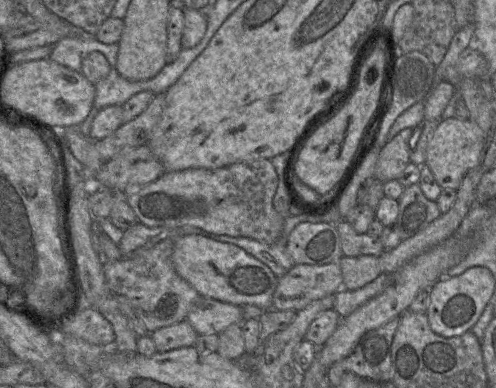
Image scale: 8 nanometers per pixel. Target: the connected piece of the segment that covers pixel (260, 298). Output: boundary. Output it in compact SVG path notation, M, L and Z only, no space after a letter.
M179 235L171 256L177 274L200 296L237 306L254 305L261 310L272 309L272 297L278 277L272 270L242 248L202 235Z

